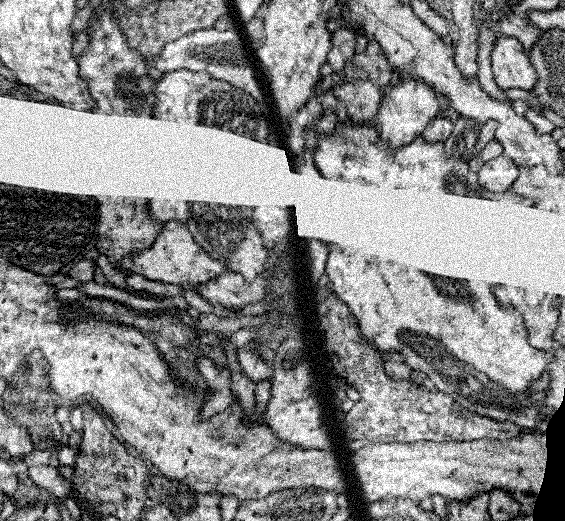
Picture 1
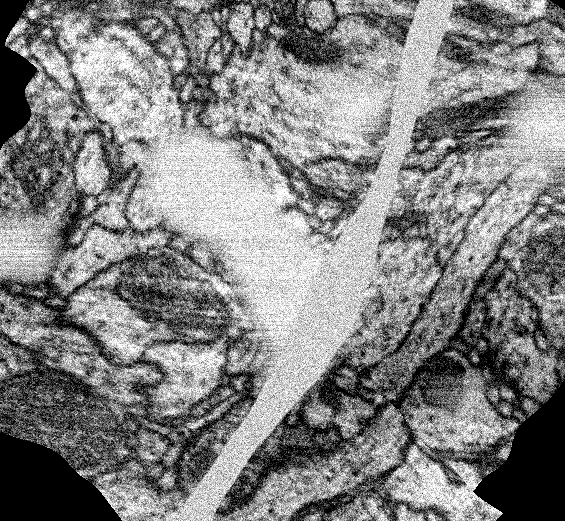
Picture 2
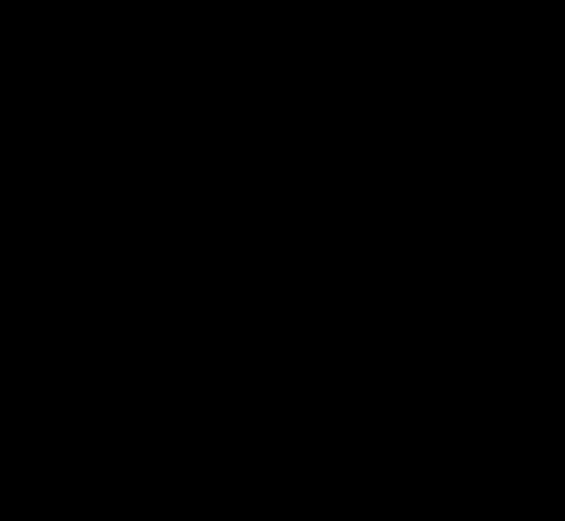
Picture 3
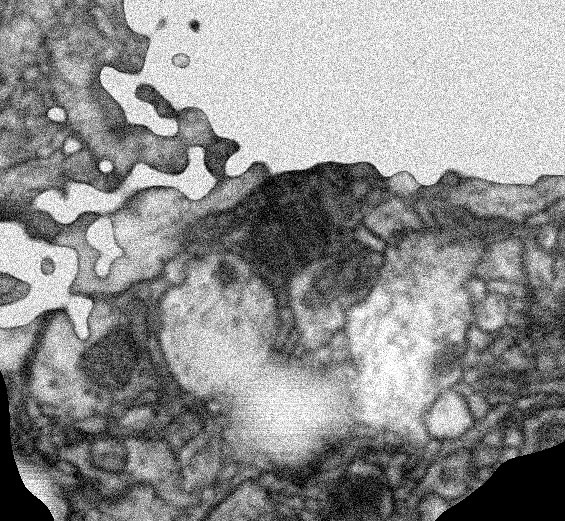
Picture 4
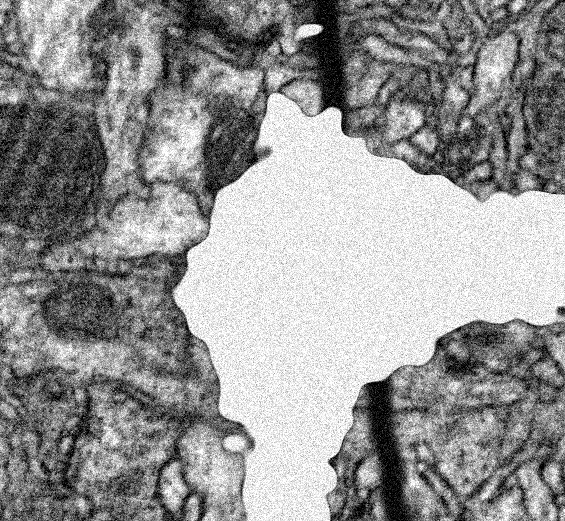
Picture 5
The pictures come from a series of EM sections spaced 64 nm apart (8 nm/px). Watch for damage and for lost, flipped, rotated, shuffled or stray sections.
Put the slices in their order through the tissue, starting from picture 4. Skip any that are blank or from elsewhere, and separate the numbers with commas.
4, 5, 2, 1

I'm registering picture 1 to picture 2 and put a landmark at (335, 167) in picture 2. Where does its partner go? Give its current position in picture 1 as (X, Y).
(352, 319)

